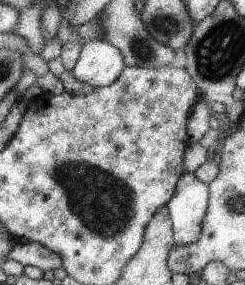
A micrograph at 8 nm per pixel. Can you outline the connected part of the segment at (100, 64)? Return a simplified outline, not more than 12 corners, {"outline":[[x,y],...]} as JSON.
{"outline":[[96,39],[81,45],[71,73],[105,87],[124,67],[120,51]]}

